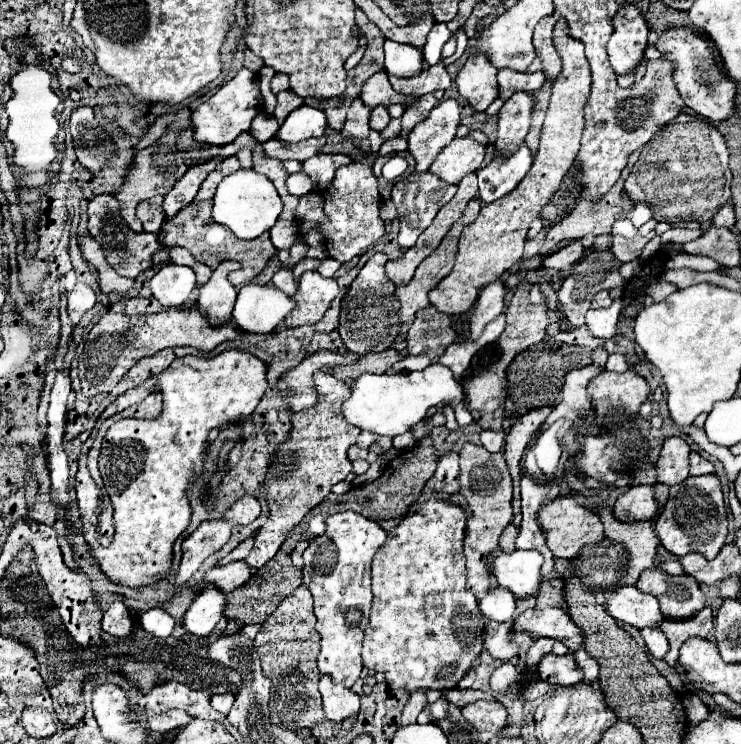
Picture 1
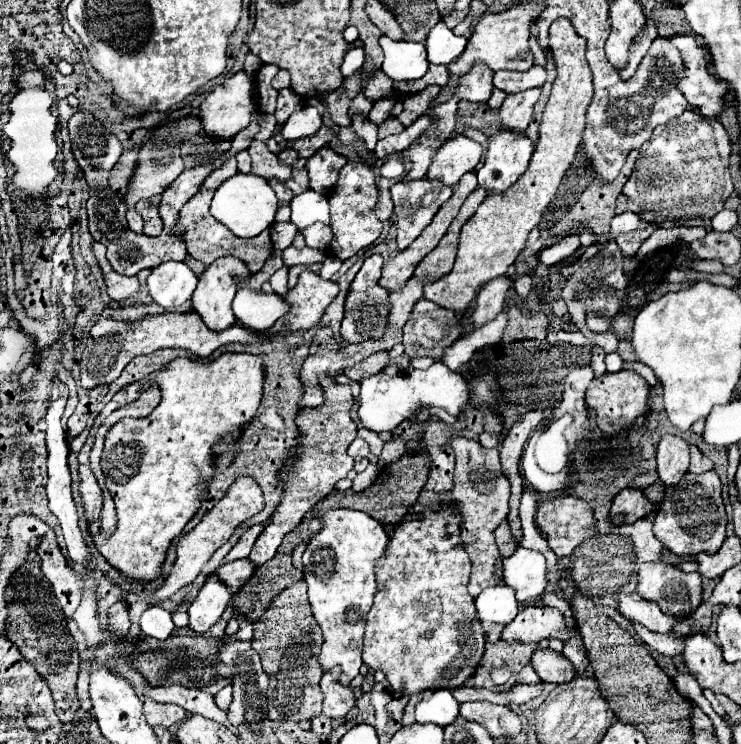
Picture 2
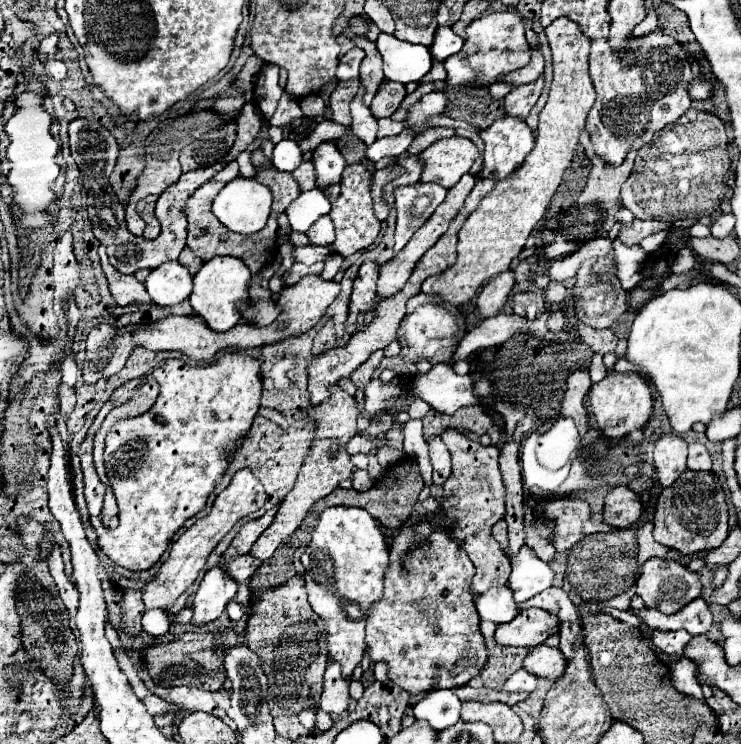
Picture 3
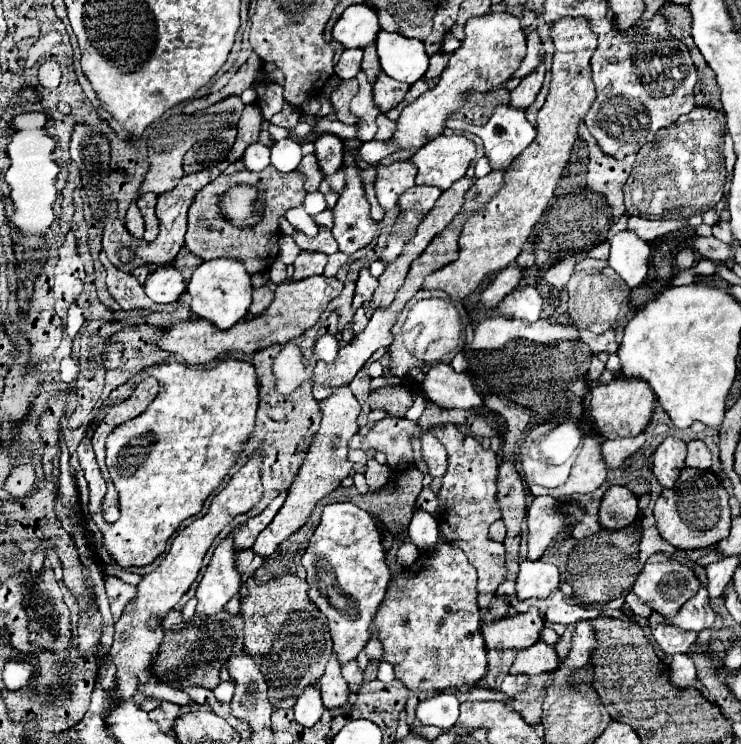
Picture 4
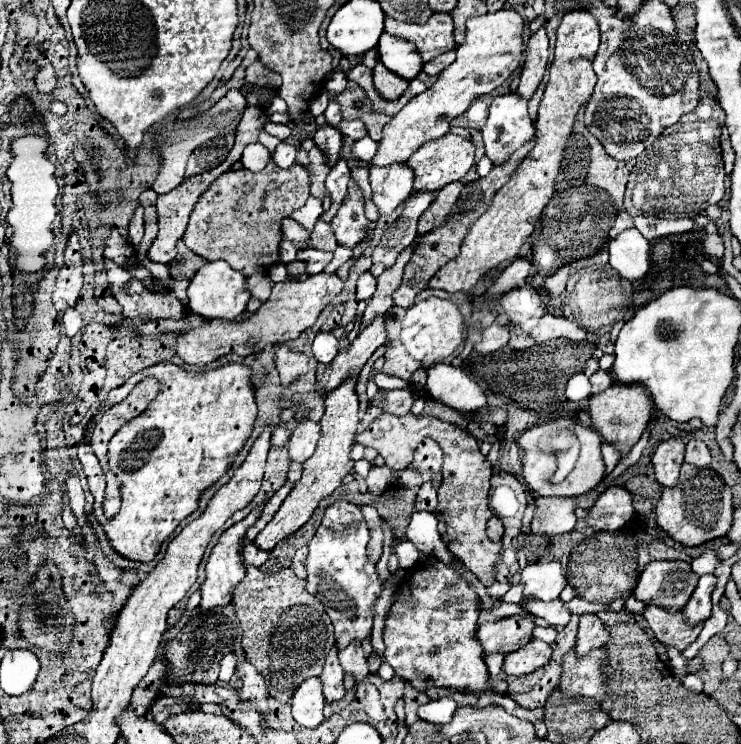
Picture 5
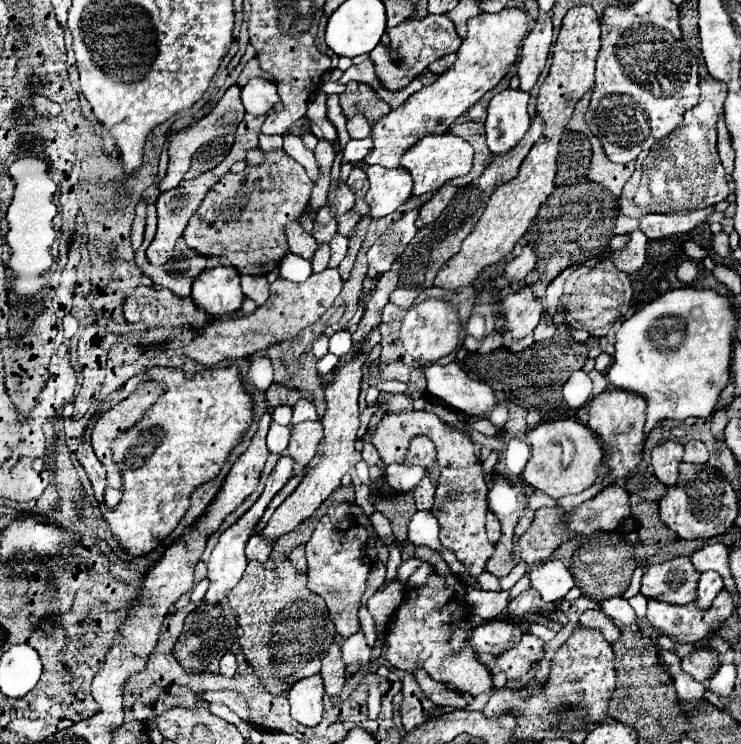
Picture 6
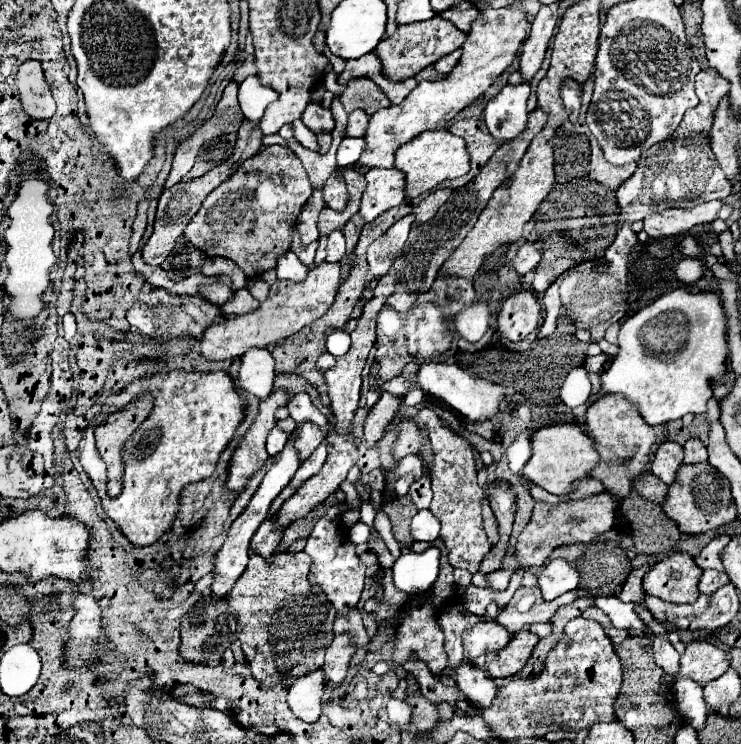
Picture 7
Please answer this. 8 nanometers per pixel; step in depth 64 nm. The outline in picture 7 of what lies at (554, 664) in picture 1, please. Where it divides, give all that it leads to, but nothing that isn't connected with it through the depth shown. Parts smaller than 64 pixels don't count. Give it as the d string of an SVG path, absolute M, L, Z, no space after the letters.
M530 630L516 632L512 636L512 640L508 642L508 646L486 656L486 672L494 680L502 680L502 678L510 678L510 676L518 674L524 668L530 652L538 640L540 638L536 634L532 634Z

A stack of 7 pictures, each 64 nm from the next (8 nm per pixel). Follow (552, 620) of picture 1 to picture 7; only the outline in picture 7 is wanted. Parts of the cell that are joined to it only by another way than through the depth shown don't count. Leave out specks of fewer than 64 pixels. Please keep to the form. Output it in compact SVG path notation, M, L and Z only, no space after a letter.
M480 620L476 626L464 632L464 654L468 660L474 660L482 654L496 652L508 644L512 638L510 632L504 632L500 624L494 624L494 620Z

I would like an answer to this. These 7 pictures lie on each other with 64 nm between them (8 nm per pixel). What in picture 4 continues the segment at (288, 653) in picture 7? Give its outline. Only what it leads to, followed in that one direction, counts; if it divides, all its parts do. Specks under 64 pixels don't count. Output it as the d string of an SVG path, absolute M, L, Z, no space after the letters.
M284 574L268 582L258 582L250 576L244 586L248 588L248 594L240 598L244 650L264 674L270 702L280 708L292 708L306 686L318 684L332 654L328 618L308 598L306 580L300 580L296 574Z

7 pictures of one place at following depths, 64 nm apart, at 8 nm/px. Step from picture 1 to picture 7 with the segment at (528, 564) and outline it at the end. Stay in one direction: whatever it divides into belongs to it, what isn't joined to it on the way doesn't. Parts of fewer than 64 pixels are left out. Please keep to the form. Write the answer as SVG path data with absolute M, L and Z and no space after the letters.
M550 560L544 570L538 574L538 588L542 590L544 600L554 600L556 596L578 588L580 572L572 568L566 560Z

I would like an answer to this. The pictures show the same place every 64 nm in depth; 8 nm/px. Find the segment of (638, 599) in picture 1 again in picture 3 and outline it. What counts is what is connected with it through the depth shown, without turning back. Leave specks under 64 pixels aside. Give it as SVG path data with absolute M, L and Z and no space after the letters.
M702 596L694 598L690 604L686 604L680 612L676 612L672 616L666 616L662 612L654 610L654 608L640 610L640 612L634 612L634 614L640 616L650 628L660 628L660 630L680 630L680 628L684 628L692 636L708 632L714 624L712 612L710 612L710 608L708 608L708 604Z

